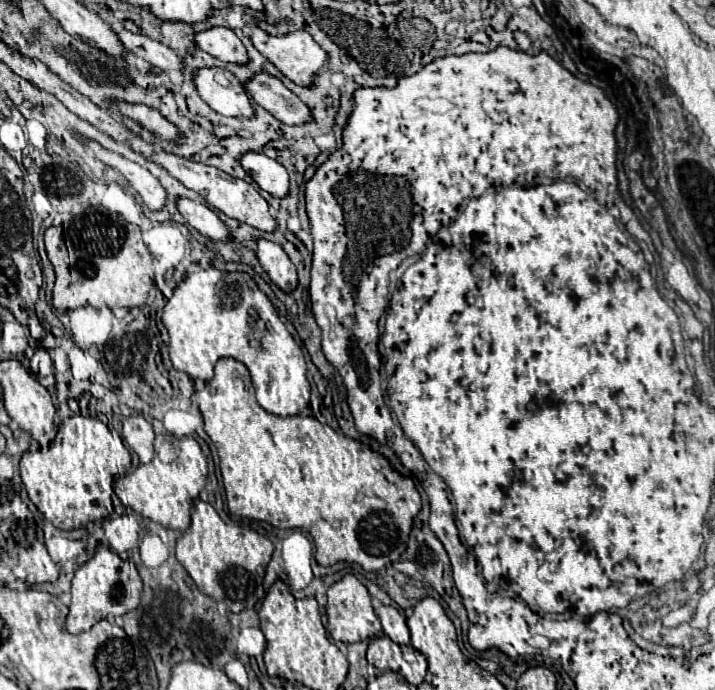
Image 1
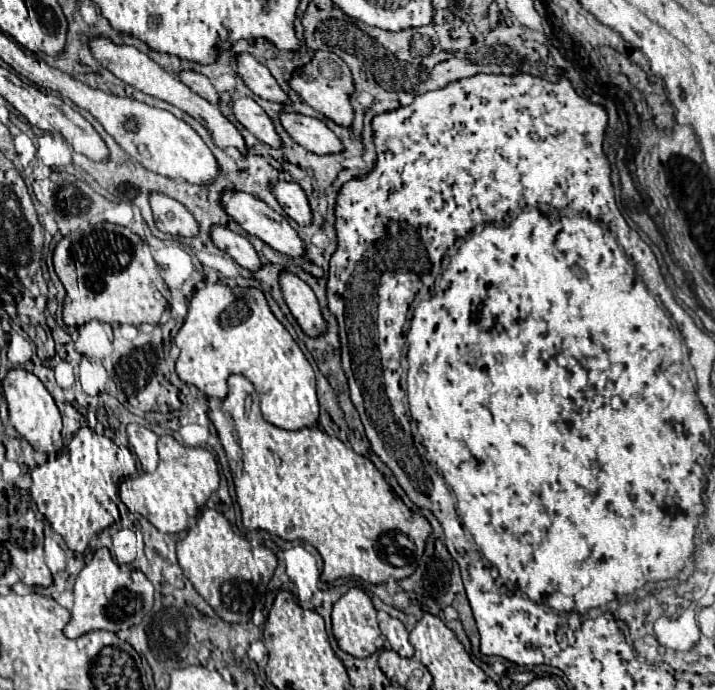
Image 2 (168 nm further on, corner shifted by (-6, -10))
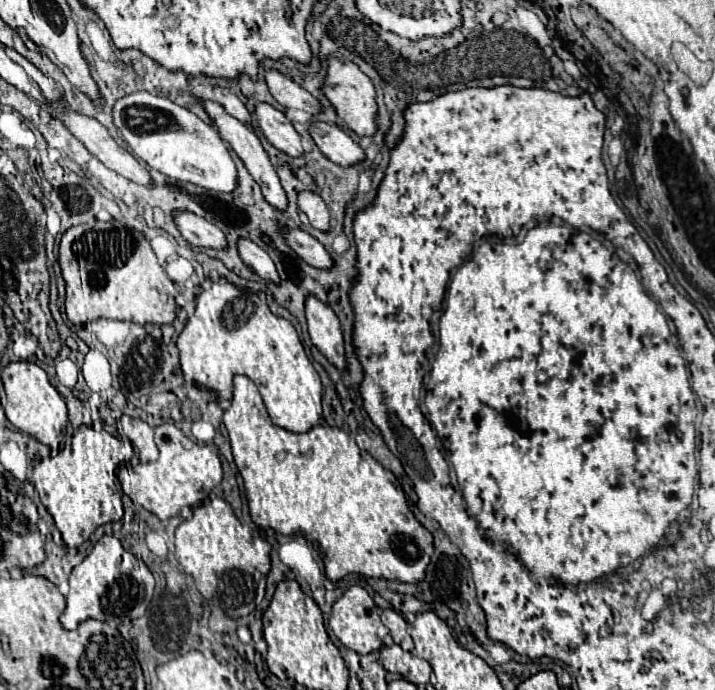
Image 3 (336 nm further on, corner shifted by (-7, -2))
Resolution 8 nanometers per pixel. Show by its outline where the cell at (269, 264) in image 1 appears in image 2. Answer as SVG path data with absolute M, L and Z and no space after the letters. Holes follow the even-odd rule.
M285 274L285 278L281 278L281 290L301 330L311 338L323 336L327 330L327 322L321 314L321 308L313 290L295 274Z

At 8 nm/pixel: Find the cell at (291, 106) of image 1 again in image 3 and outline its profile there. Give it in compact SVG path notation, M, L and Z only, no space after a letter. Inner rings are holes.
M312 122L308 132L322 154L340 166L352 166L364 160L364 150L336 124Z

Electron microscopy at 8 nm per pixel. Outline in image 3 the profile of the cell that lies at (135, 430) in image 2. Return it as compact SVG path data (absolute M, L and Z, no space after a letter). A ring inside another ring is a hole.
M122 416L122 428L124 428L124 434L130 438L130 442L134 444L134 448L138 450L140 462L154 462L154 458L158 458L158 448L154 444L152 426L148 426L140 418Z

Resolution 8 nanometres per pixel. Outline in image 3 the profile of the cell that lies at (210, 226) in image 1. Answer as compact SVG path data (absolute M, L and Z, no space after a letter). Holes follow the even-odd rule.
M238 238L238 254L244 260L244 264L258 274L262 280L270 280L270 282L278 282L278 272L274 268L272 258L254 242L250 242L250 238Z

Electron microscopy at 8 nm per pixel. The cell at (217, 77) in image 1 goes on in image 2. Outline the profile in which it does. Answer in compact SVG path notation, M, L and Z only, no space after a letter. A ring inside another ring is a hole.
M249 96L239 98L237 102L233 102L233 112L237 116L237 120L261 142L269 144L271 148L281 148L283 142L271 122L271 118L265 114L265 110Z

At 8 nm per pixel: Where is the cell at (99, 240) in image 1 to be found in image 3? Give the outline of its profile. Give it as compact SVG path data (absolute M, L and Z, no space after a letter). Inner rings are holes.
M118 220L72 226L62 234L58 262L66 280L66 316L74 326L96 318L170 324L176 316L172 282L142 232Z

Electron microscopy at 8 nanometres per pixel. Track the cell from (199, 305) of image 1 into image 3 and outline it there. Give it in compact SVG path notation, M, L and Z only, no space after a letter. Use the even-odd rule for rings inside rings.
M214 282L196 298L196 312L178 336L178 350L186 382L210 388L220 398L230 400L232 376L244 374L260 388L274 424L290 432L308 432L320 424L320 376L308 360L294 326L270 312L264 292L238 288L230 282Z

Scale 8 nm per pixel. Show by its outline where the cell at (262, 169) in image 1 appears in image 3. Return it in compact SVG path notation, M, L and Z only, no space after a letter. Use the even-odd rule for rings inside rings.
M302 190L298 194L298 208L308 216L310 224L318 230L328 230L330 228L330 212L324 204L324 200L314 194L312 190Z

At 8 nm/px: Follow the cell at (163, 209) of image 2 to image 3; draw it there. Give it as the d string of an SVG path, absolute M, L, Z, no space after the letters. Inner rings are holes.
M174 210L172 218L180 234L192 246L204 246L204 248L216 248L216 250L226 248L226 238L222 230L216 228L212 222L206 222L206 218L198 218L198 214L190 214L188 210Z

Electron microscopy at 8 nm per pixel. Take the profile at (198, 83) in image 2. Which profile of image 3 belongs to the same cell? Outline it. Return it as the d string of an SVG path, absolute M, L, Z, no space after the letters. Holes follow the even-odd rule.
M214 86L214 98L224 106L224 110L226 110L230 116L238 118L240 122L248 124L248 122L252 120L252 114L244 108L244 104L238 100L238 96L236 96L232 90L222 88L222 86Z

